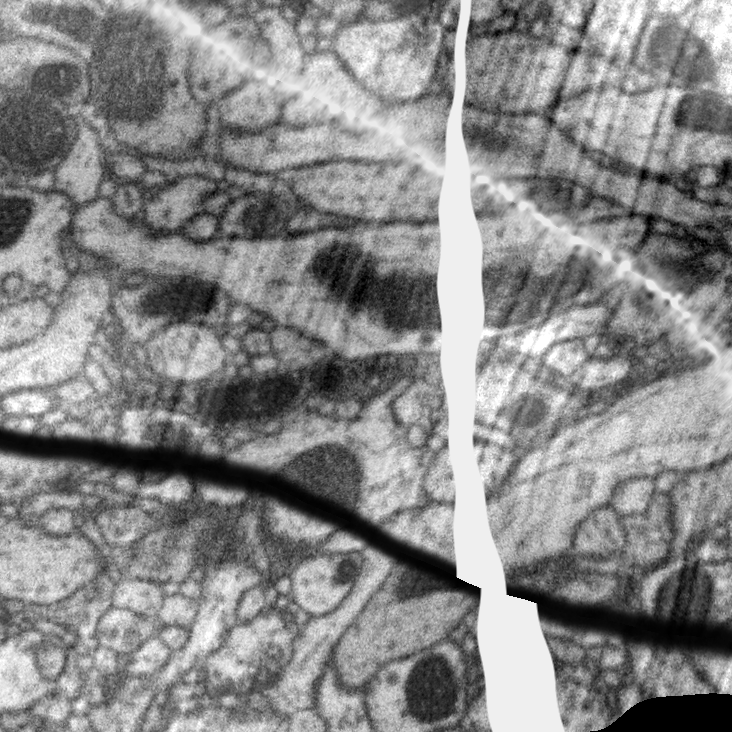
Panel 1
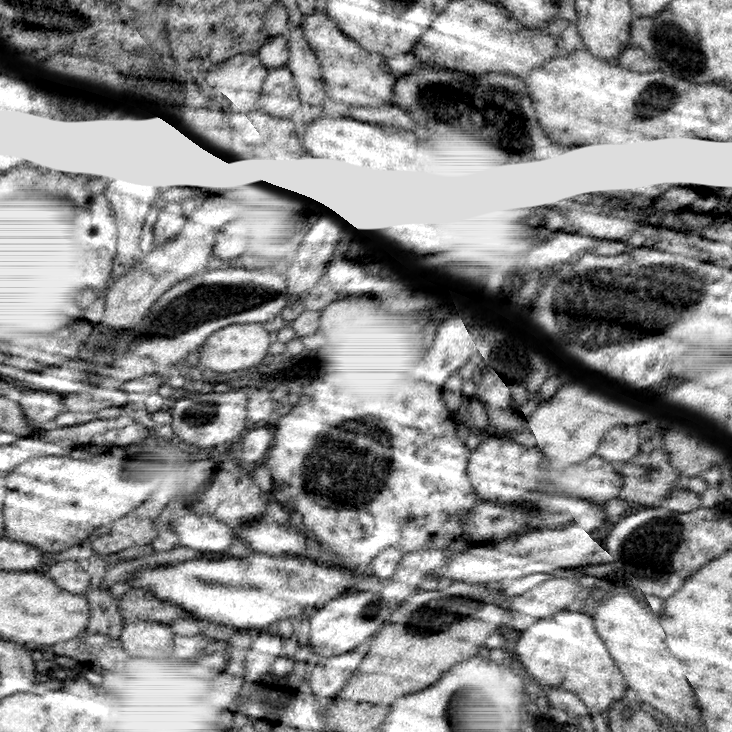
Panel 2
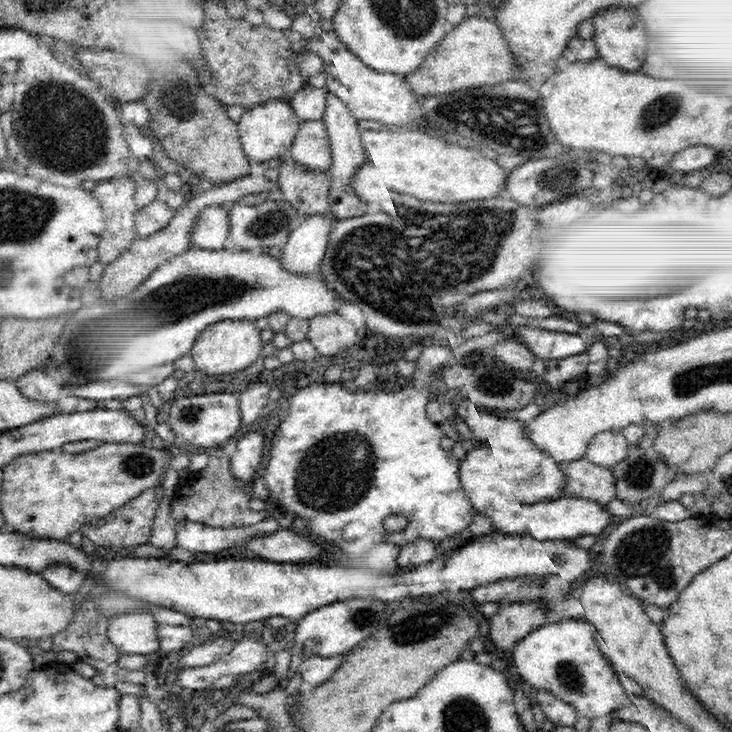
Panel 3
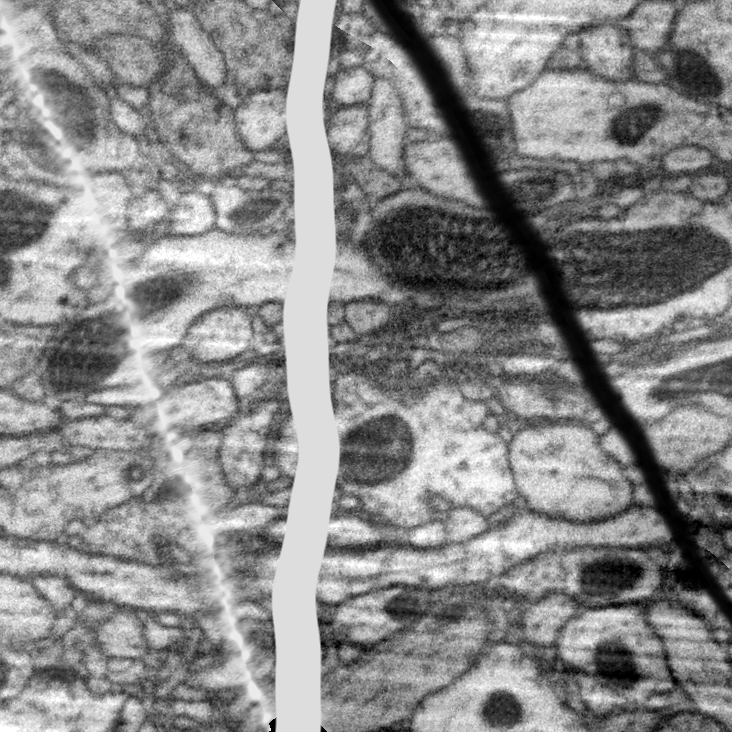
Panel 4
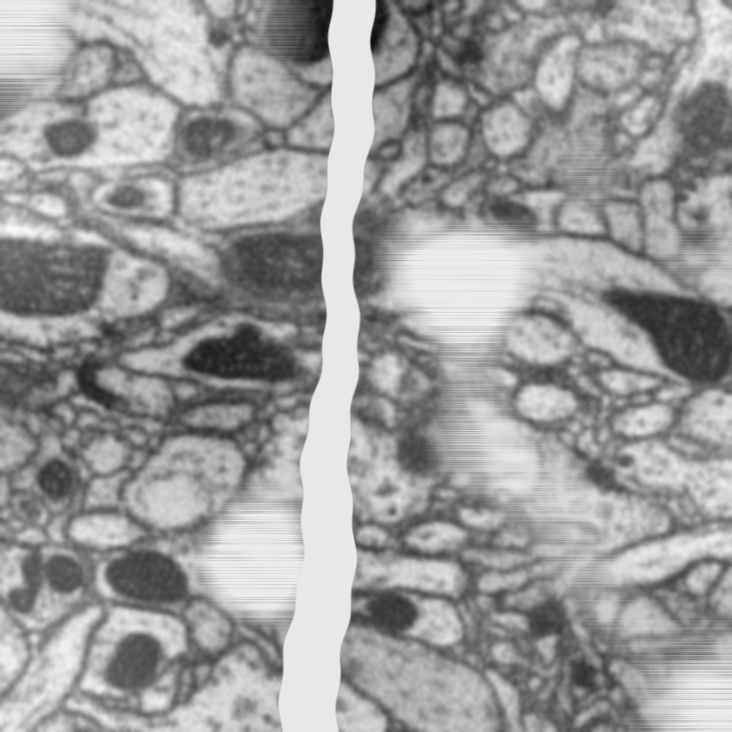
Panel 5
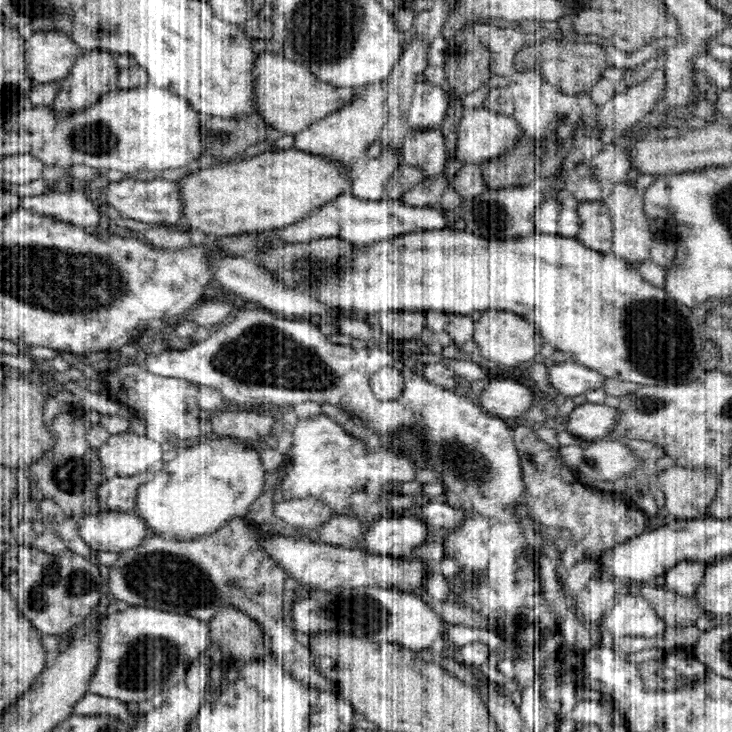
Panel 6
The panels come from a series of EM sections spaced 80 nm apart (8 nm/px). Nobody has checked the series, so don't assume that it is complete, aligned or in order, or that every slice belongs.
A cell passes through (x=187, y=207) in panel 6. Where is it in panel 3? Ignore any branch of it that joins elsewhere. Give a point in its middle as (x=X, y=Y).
(x=401, y=159)

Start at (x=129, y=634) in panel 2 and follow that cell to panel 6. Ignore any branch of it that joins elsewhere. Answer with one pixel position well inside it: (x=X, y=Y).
(x=630, y=617)

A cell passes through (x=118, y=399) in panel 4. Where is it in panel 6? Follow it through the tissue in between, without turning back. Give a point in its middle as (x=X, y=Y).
(x=569, y=379)

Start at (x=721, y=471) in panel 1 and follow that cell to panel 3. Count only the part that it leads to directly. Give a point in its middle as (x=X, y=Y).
(x=693, y=445)

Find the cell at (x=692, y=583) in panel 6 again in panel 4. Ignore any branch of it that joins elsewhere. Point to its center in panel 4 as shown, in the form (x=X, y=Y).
(x=57, y=592)

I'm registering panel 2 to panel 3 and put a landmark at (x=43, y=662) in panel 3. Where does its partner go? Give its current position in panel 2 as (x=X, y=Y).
(x=49, y=665)

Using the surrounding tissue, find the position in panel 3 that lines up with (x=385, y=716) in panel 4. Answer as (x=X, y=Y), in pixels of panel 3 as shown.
(x=350, y=730)

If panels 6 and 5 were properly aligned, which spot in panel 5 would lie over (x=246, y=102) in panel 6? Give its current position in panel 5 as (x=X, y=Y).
(x=233, y=101)

